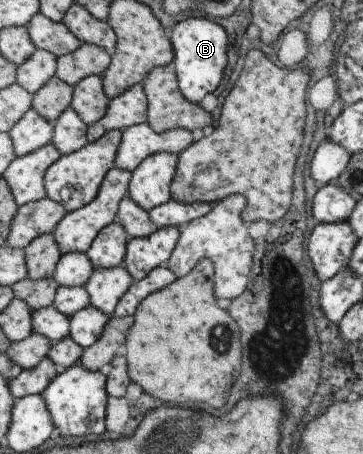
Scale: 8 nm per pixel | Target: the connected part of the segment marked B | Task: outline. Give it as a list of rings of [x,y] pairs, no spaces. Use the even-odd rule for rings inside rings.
[[[188,17],[174,25],[169,40],[173,48],[172,64],[179,91],[186,100],[199,104],[222,78],[227,55],[226,31],[208,17]]]

